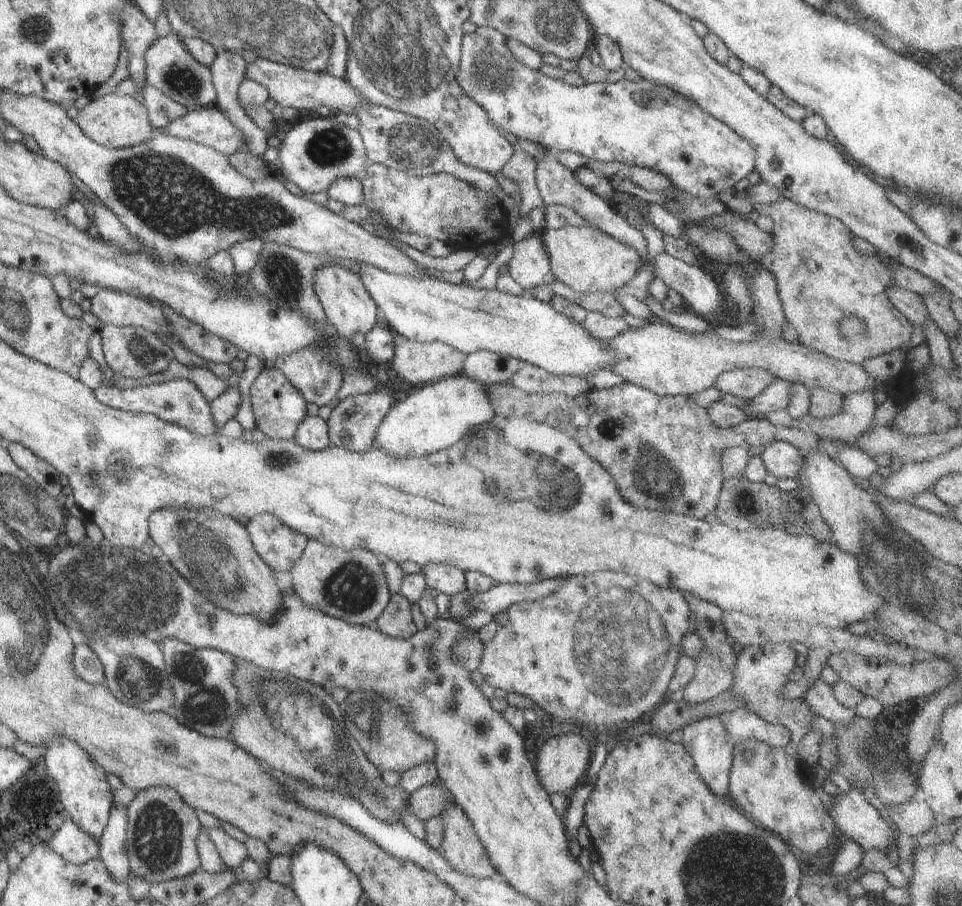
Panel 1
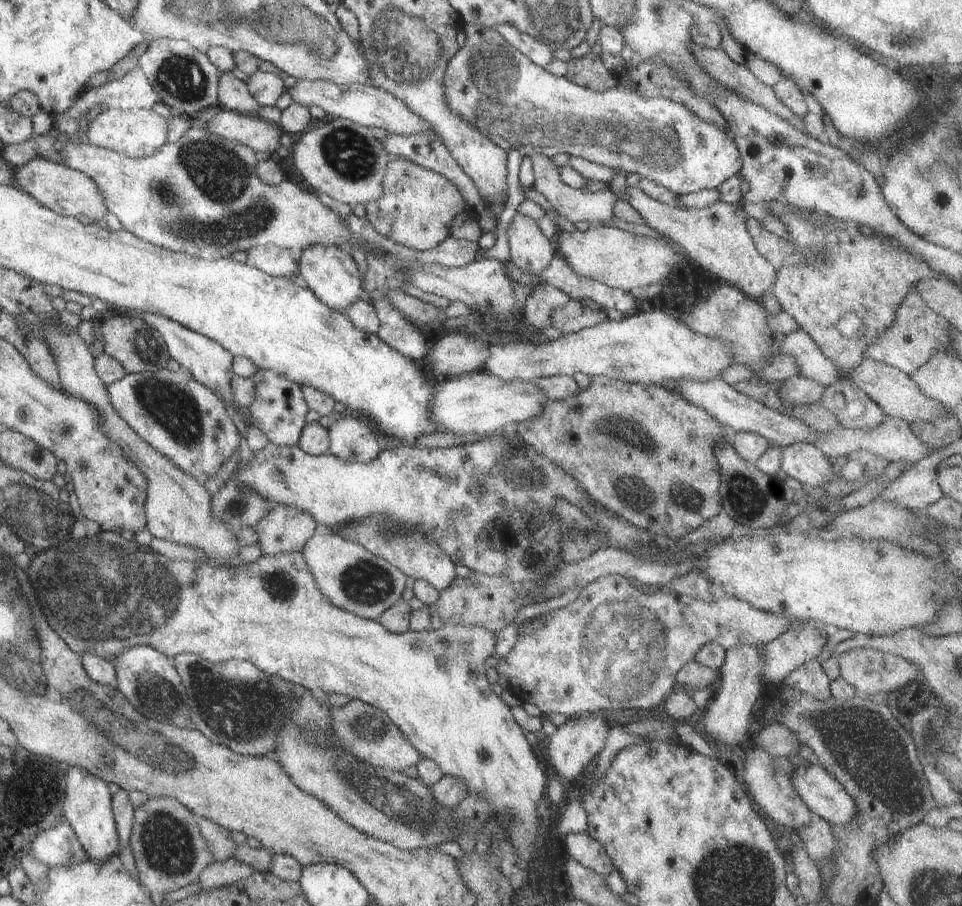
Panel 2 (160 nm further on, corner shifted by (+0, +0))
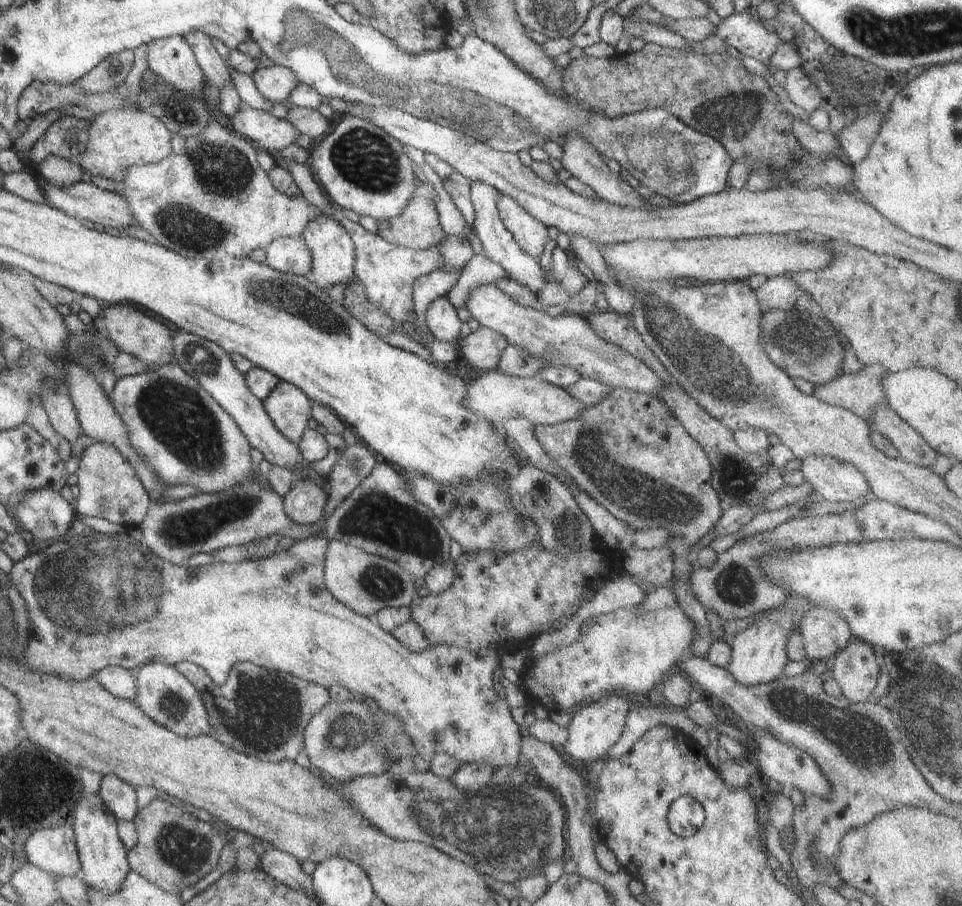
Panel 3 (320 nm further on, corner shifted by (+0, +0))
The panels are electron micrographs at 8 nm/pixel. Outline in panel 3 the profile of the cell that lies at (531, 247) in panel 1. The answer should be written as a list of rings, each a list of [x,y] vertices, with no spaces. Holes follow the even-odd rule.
[[[500,193],[496,204],[502,224],[512,233],[520,248],[539,262],[544,246],[550,239],[547,226],[528,214],[507,194]]]

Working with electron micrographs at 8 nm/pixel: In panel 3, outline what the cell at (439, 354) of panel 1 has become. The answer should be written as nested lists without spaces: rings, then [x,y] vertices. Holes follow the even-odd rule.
[[[479,325],[475,332],[471,332],[464,340],[457,344],[459,358],[467,360],[468,364],[491,371],[497,368],[500,357],[509,342],[501,332]]]

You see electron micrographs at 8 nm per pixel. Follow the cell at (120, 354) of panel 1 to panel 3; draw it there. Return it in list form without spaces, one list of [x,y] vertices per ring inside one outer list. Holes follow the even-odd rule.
[[[132,303],[106,304],[101,321],[103,327],[108,331],[108,336],[120,352],[133,354],[150,368],[161,367],[173,360],[173,328],[168,328],[152,316],[144,314]]]

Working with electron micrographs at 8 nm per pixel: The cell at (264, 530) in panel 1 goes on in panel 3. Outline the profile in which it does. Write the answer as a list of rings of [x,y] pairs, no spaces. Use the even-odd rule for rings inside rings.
[[[300,479],[292,484],[283,498],[287,518],[299,525],[317,523],[327,501],[327,492],[322,486],[318,479]]]

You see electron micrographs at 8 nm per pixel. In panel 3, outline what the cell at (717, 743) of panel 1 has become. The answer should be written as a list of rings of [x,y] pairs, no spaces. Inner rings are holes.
[[[788,595],[779,607],[760,613],[756,622],[750,623],[744,630],[728,638],[732,656],[727,669],[732,676],[743,685],[764,684],[780,678],[789,661],[786,655],[788,638],[790,634],[797,633],[798,624],[810,607],[812,606],[808,597]]]

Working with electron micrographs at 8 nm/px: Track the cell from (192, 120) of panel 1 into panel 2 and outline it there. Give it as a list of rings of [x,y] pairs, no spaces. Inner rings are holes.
[[[223,109],[220,114],[210,120],[210,122],[198,123],[201,127],[204,127],[209,133],[216,136],[230,139],[240,144],[249,146],[256,152],[268,152],[272,155],[272,152],[278,150],[280,146],[280,136],[284,133],[280,126],[268,122],[266,119],[262,119],[256,115],[247,115],[230,109]]]

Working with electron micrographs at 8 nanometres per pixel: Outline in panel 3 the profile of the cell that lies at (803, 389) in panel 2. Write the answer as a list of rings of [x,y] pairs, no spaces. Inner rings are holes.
[[[864,365],[851,375],[842,374],[832,383],[815,386],[814,395],[824,402],[852,411],[871,424],[877,407],[888,409],[883,377],[890,372],[884,365]]]

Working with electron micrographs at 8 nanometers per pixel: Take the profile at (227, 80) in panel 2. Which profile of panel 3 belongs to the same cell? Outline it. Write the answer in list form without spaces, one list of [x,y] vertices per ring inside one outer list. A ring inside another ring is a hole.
[[[192,31],[183,37],[192,48],[196,62],[205,73],[206,80],[214,84],[220,91],[231,81],[231,76],[222,57],[212,45],[211,38],[202,31]]]

